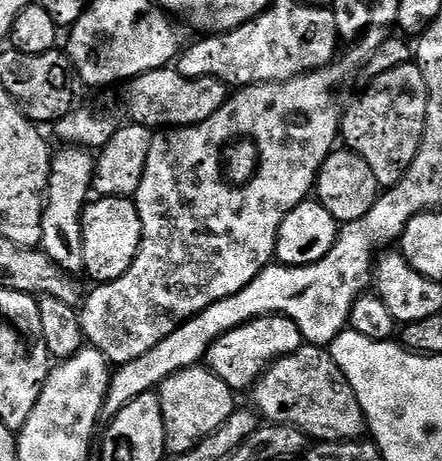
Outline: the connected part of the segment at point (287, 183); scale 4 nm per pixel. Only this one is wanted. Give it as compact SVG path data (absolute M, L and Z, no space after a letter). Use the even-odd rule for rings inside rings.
M340 62L332 63L330 66L325 68L317 68L311 71L308 71L305 76L294 76L293 78L289 78L288 80L282 80L281 82L273 82L272 84L248 84L246 86L240 87L238 89L239 92L233 95L230 95L227 99L227 104L225 106L221 106L221 110L217 110L217 114L213 114L213 118L209 118L205 122L201 122L200 124L194 124L193 126L189 126L188 128L177 128L174 129L170 133L171 141L167 144L167 165L163 168L163 173L160 176L155 176L148 174L143 178L143 184L140 186L137 193L137 203L139 205L139 213L141 214L141 222L143 223L143 246L139 249L139 256L135 259L135 262L130 270L125 273L121 278L117 278L116 280L110 282L100 283L95 289L91 297L89 295L82 301L81 305L81 319L83 326L83 334L86 340L86 343L90 345L92 348L96 348L99 351L103 352L104 355L107 356L107 359L110 360L110 363L115 366L120 366L123 364L128 364L129 362L133 362L133 358L141 358L141 354L149 354L149 350L153 350L158 343L165 342L165 338L169 338L171 334L175 330L177 330L182 324L186 323L187 320L193 318L197 314L201 314L203 310L208 308L209 306L213 306L213 302L221 302L221 298L229 298L229 294L237 294L237 290L245 290L245 286L249 286L249 282L253 282L255 278L263 270L269 267L270 264L276 259L275 247L277 246L277 242L279 241L279 231L281 230L281 226L285 222L285 218L290 214L291 211L294 210L299 204L302 204L304 200L308 199L312 195L313 189L316 187L319 172L323 168L324 162L329 159L332 152L336 151L337 144L335 144L335 139L339 136L339 119L344 119L345 116L345 108L343 110L342 106L339 105L339 91L343 88L343 83L346 82L347 79L351 76L351 68L347 64L339 64ZM244 138L250 138L256 145L258 145L261 156L262 156L262 164L261 164L261 174L256 175L254 179L248 181L246 184L242 186L236 186L228 177L225 175L225 149L232 142L242 141Z

